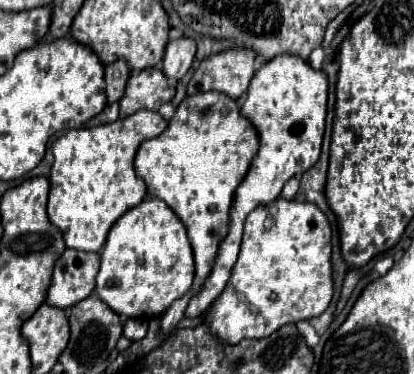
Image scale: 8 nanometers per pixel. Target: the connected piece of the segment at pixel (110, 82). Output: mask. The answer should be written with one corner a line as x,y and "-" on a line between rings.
117,60
115,64
105,66
105,94
107,94
107,104
119,102
119,98
123,96
125,90
125,82
129,78
129,68
127,64
123,64
123,60

